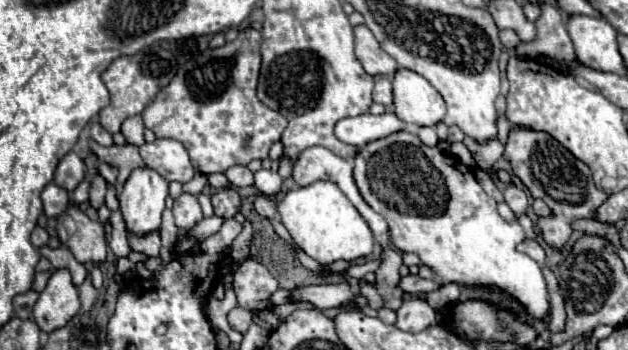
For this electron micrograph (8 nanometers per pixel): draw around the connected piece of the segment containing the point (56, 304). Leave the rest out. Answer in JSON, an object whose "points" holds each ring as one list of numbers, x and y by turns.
{"points":[[56,270,34,306,34,322,40,330,52,332,62,328,80,310,78,290,68,270]]}

